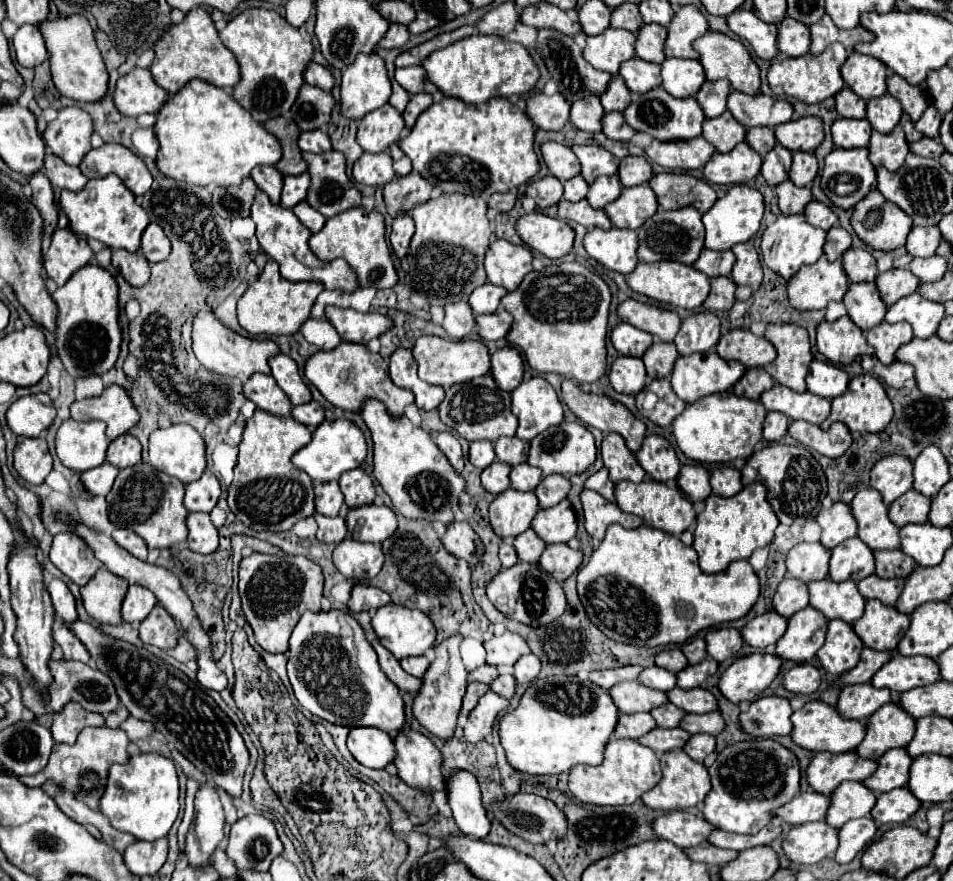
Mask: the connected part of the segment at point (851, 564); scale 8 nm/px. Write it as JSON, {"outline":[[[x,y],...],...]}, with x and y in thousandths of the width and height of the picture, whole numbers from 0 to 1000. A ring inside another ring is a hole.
{"outline":[[[899,608],[882,615],[872,624],[870,638],[870,654],[876,661],[885,658],[903,658],[918,649],[918,633],[916,624],[910,622]]]}

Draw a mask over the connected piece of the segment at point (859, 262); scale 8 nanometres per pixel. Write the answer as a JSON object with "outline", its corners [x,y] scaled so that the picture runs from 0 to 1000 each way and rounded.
{"outline":[[[891,281],[885,288],[885,304],[893,320],[914,320],[920,316],[920,295],[903,281]]]}

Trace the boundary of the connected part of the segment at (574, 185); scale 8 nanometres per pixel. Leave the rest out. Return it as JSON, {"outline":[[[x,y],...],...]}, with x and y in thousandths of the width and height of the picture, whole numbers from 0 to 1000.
{"outline":[[[603,200],[603,202],[595,204],[591,211],[593,211],[591,225],[599,227],[599,229],[605,229],[605,227],[614,225],[616,218],[618,218],[618,209],[612,204],[612,200]]]}

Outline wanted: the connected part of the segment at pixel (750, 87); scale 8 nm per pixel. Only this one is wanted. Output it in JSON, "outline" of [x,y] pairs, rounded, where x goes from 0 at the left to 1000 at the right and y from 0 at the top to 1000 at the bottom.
{"outline":[[[744,34],[740,41],[731,43],[729,45],[729,54],[731,59],[736,61],[733,70],[738,73],[740,77],[740,86],[742,91],[754,91],[754,89],[763,89],[769,98],[769,102],[773,104],[780,104],[780,107],[796,107],[796,98],[799,98],[799,91],[796,91],[796,75],[792,73],[792,68],[788,66],[786,57],[771,43],[765,43],[757,36],[748,36]]]}

